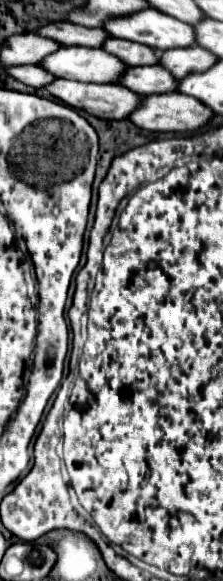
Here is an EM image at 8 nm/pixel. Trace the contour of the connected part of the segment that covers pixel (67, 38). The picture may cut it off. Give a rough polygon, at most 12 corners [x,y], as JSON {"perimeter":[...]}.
{"perimeter":[[70,21],[50,23],[38,31],[62,45],[102,47],[104,29]]}

